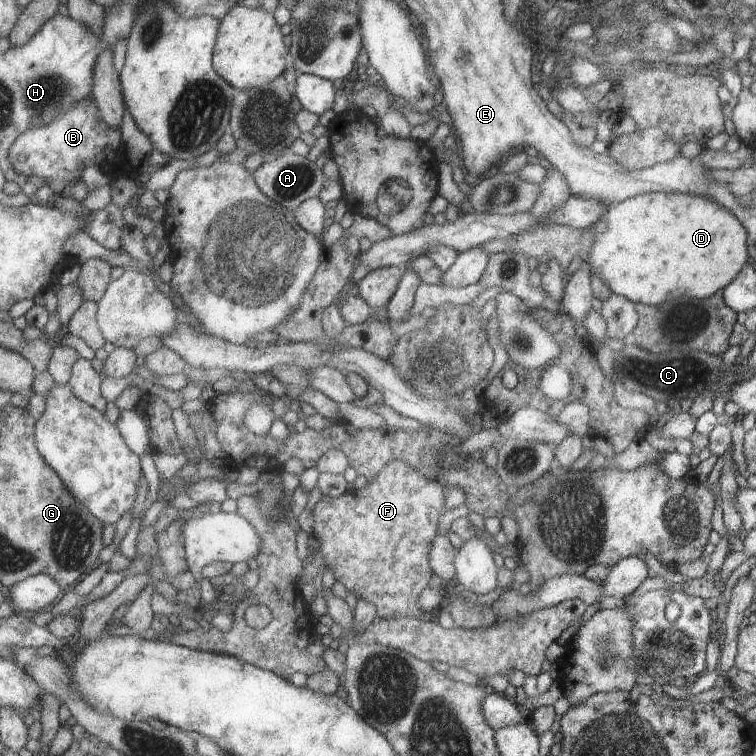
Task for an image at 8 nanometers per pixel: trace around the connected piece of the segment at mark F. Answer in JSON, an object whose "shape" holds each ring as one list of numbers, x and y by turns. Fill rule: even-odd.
{"shape":[[394,460,380,470,374,482,368,482,355,492,346,491,338,497,322,495,315,504,312,510,313,534,319,540,327,570,331,570,335,580,342,582,348,591,374,604,378,619,418,618,422,614,418,597,430,584,434,572,430,563,430,550,436,538,440,512,444,512,444,488,448,486,440,484,438,480,430,480,404,461]]}

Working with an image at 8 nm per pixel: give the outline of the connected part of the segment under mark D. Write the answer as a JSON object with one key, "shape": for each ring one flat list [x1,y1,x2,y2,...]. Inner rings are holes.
{"shape":[[655,192,655,193,638,193,638,196,623,200,622,202,611,205,604,216,600,216,600,220,596,222,594,230,594,244,590,248,590,256,588,256,588,264,592,268,592,273,600,276,611,288,611,292,616,295,624,296,633,303,648,304,656,306,668,300,678,298,678,296,694,297,700,300,710,298,718,291,723,291,743,271,748,262,748,246,747,246,747,229,739,218,728,208,722,208,716,200,708,198,708,196,698,196,698,194,682,194,682,192]]}

